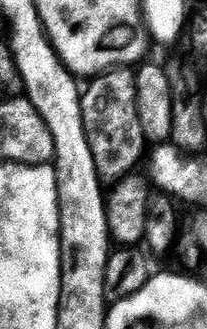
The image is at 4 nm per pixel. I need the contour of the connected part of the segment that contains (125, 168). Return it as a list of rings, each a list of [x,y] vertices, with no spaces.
[[[103,73],[88,82],[81,98],[81,106],[85,115],[85,129],[88,131],[89,142],[97,159],[97,169],[106,182],[116,183],[123,177],[130,176],[133,169],[146,156],[147,138],[143,127],[139,127],[141,111],[135,111],[137,87],[129,87],[129,97],[119,97],[113,87],[113,77]]]

